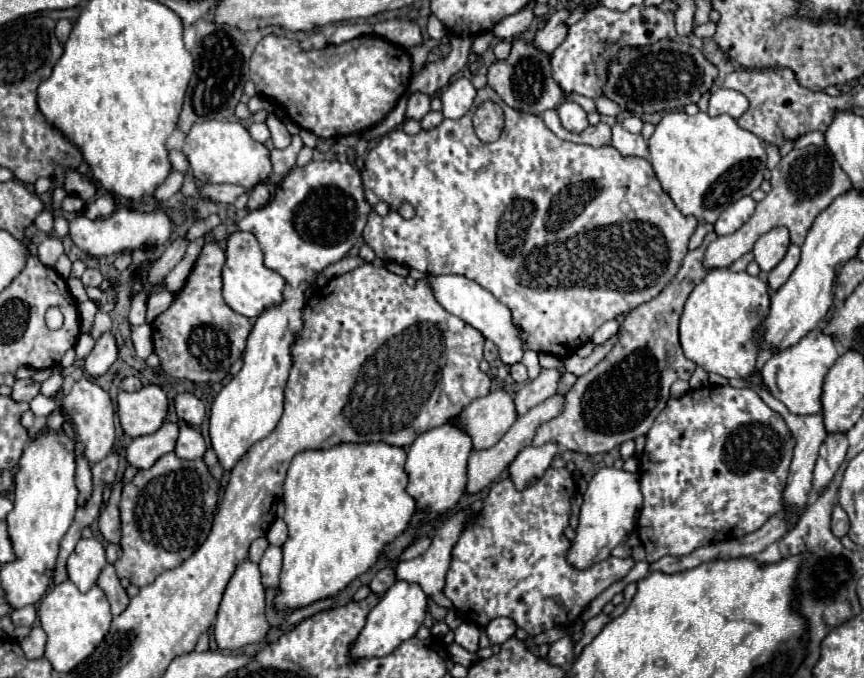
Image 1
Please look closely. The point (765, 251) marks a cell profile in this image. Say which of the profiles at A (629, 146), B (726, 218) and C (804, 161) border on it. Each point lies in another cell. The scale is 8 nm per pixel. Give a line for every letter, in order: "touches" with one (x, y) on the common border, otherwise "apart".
A: apart
B: apart
C: touches (770, 229)

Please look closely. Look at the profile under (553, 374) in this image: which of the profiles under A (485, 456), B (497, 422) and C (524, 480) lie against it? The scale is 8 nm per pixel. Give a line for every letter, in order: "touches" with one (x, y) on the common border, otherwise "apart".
A: touches (537, 405)
B: touches (515, 405)
C: apart

